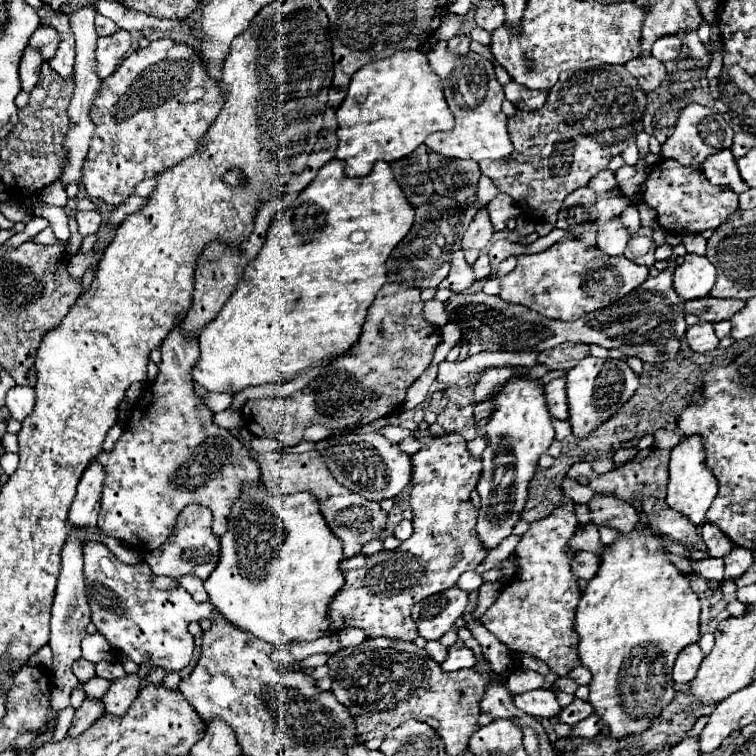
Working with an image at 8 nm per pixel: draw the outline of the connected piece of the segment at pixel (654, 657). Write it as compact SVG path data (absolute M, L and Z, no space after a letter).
M633 531L613 541L601 555L597 575L587 583L577 605L575 631L579 635L581 665L593 675L589 683L589 703L601 721L609 727L609 737L623 739L649 729L659 719L665 705L675 699L671 669L679 651L699 641L699 607L701 601L691 589L689 579L665 557L665 549L655 535Z

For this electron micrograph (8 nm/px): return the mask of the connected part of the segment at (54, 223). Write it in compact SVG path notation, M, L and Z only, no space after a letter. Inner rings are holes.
M37 203L35 205L35 211L33 211L37 217L45 217L49 219L49 227L53 229L55 237L57 239L69 239L71 233L69 233L69 227L67 227L67 213L65 213L65 207L57 207L57 205L49 205L49 203Z

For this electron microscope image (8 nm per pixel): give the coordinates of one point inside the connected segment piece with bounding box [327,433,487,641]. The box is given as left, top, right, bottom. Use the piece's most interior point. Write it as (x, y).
(380, 589)

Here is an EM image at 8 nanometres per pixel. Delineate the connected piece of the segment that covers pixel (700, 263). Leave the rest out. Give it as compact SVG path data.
M687 253L673 273L673 287L681 299L699 299L709 295L715 283L715 267L707 257Z

